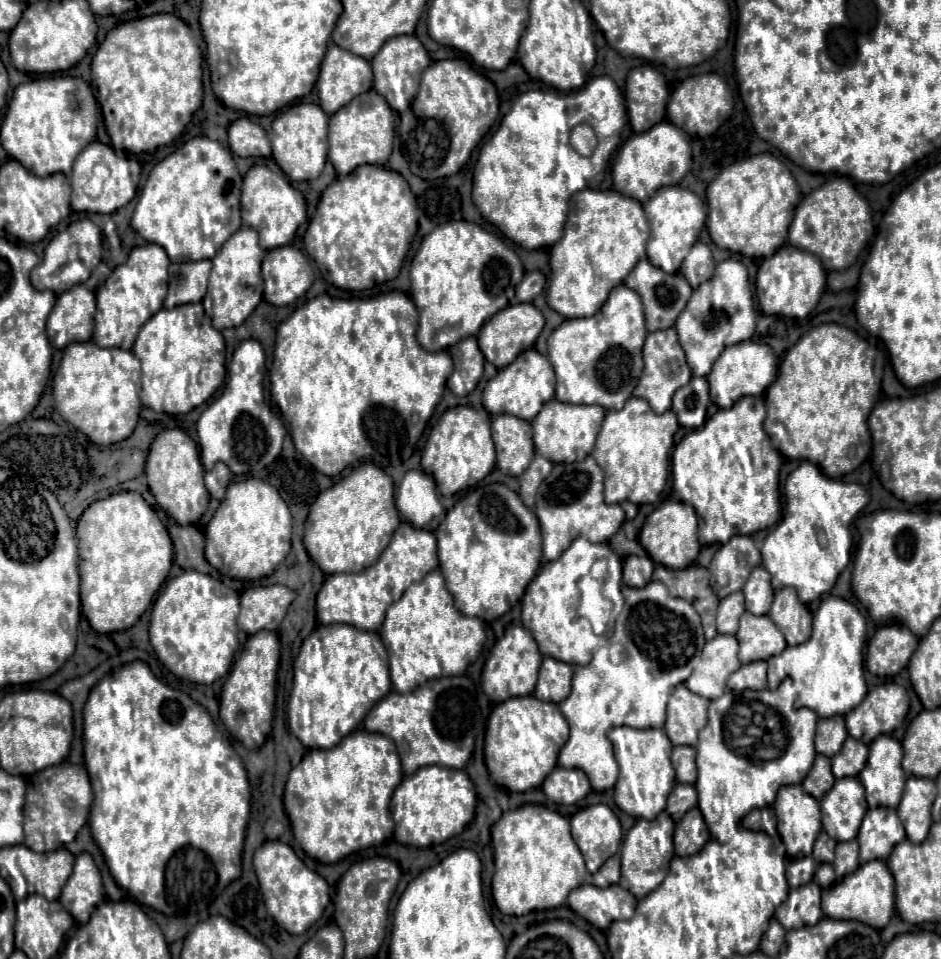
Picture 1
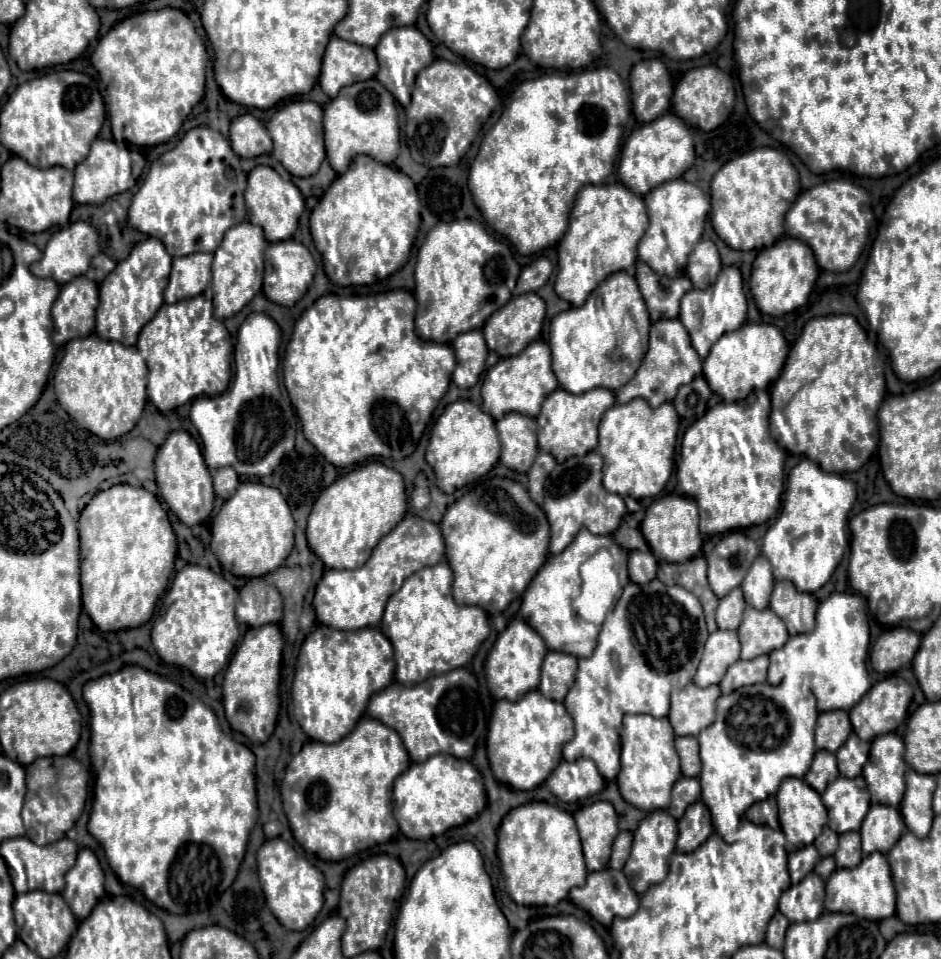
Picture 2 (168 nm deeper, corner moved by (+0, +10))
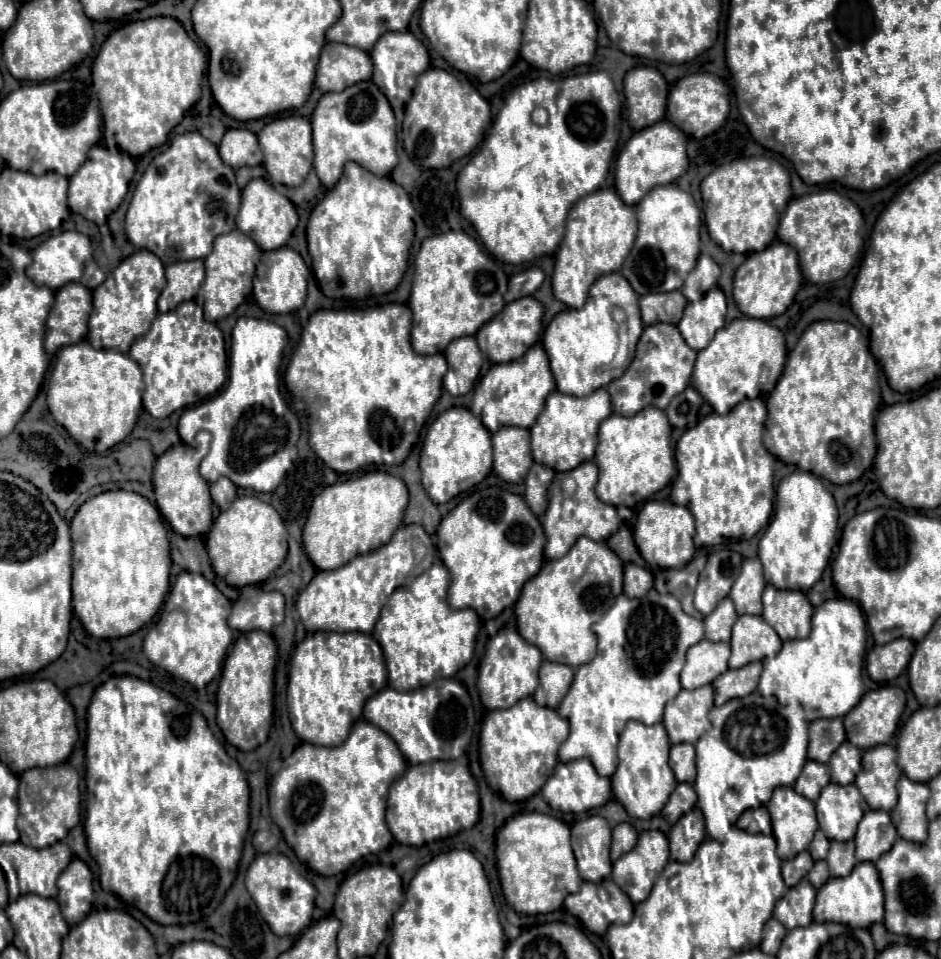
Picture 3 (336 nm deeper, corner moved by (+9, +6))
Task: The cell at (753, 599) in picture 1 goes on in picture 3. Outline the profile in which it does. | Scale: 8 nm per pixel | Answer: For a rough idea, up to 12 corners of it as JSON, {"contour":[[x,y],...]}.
{"contour":[[744,560],[728,594],[736,612],[760,616],[766,580],[760,560]]}

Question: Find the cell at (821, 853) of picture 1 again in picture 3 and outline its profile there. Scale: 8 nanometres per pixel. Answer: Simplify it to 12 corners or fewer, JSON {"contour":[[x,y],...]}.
{"contour":[[816,832],[810,854],[824,860],[830,850],[830,840],[824,832]]}

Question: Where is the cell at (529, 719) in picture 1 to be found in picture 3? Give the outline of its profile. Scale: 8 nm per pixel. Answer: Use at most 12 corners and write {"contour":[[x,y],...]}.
{"contour":[[522,698],[492,710],[480,764],[506,802],[540,792],[568,720]]}

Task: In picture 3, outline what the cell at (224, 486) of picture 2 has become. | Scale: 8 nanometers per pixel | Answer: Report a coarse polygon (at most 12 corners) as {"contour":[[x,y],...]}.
{"contour":[[220,478],[210,484],[212,500],[222,508],[234,502],[238,488]]}

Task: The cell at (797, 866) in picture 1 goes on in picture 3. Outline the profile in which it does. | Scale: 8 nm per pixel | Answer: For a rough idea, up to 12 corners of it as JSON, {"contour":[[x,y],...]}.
{"contour":[[808,852],[782,862],[786,886],[796,886],[812,866]]}

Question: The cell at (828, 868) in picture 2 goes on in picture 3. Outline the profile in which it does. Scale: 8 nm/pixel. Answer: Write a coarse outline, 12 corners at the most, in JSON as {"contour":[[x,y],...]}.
{"contour":[[824,860],[816,862],[808,880],[814,888],[828,882],[828,864]]}

